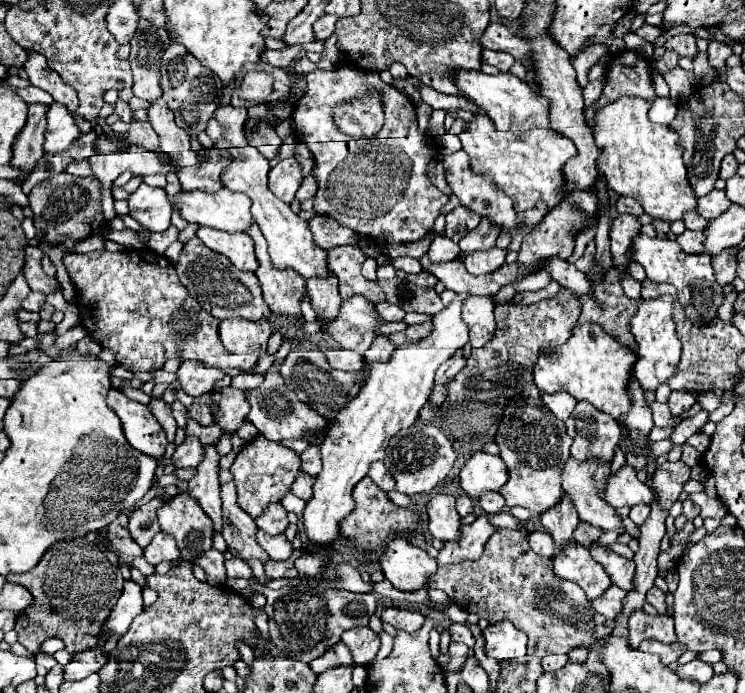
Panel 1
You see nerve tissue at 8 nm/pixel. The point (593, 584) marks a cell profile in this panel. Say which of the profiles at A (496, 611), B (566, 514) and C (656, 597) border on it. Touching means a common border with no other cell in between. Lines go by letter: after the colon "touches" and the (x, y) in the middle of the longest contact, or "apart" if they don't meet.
A: touches (569, 580)
B: touches (565, 546)
C: apart

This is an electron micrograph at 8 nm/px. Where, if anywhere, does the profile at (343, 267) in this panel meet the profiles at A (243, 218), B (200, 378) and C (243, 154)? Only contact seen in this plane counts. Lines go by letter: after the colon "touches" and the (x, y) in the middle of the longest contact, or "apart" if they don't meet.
A: apart
B: apart
C: touches (327, 262)

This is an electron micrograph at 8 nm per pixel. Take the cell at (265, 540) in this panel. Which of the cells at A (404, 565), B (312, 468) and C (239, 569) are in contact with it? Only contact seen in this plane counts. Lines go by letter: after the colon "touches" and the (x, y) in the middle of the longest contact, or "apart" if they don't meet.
A: apart
B: apart
C: apart

